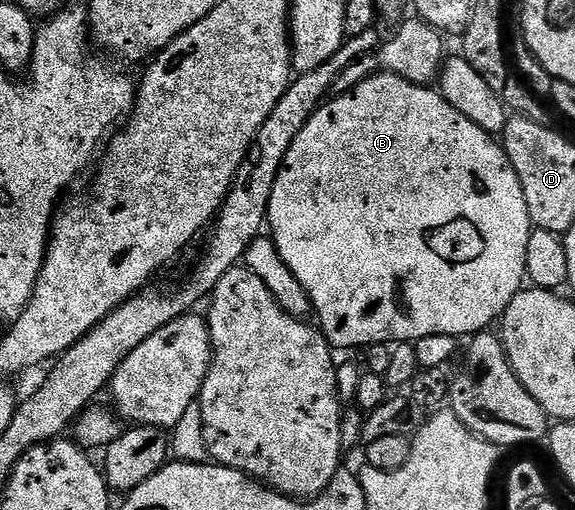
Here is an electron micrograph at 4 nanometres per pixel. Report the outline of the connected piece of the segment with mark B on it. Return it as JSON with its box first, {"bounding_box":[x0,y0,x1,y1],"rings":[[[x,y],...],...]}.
{"bounding_box":[266,71,532,350],"rings":[[[385,71],[371,73],[368,79],[352,87],[352,91],[331,96],[318,106],[308,123],[304,123],[300,135],[292,139],[288,155],[284,155],[280,175],[276,175],[266,220],[269,236],[276,251],[280,251],[280,259],[284,259],[284,263],[288,263],[288,271],[300,279],[300,287],[304,287],[308,295],[313,316],[318,316],[317,324],[322,330],[322,336],[335,350],[354,349],[357,345],[369,347],[416,342],[428,335],[469,338],[489,330],[490,324],[493,321],[495,324],[501,318],[508,303],[512,303],[527,280],[526,252],[532,228],[528,203],[524,203],[524,187],[520,187],[520,179],[501,144],[479,125],[472,123],[472,119],[460,115],[460,111],[445,101],[437,88],[414,85],[408,79],[400,79]]]}

